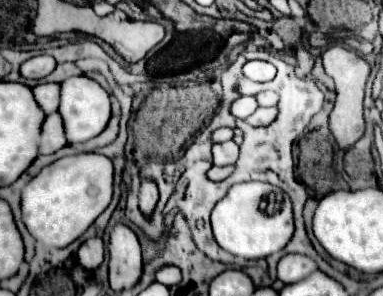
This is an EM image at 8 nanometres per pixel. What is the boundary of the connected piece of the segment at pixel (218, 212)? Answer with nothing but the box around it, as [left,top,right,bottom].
[210,182,294,260]

